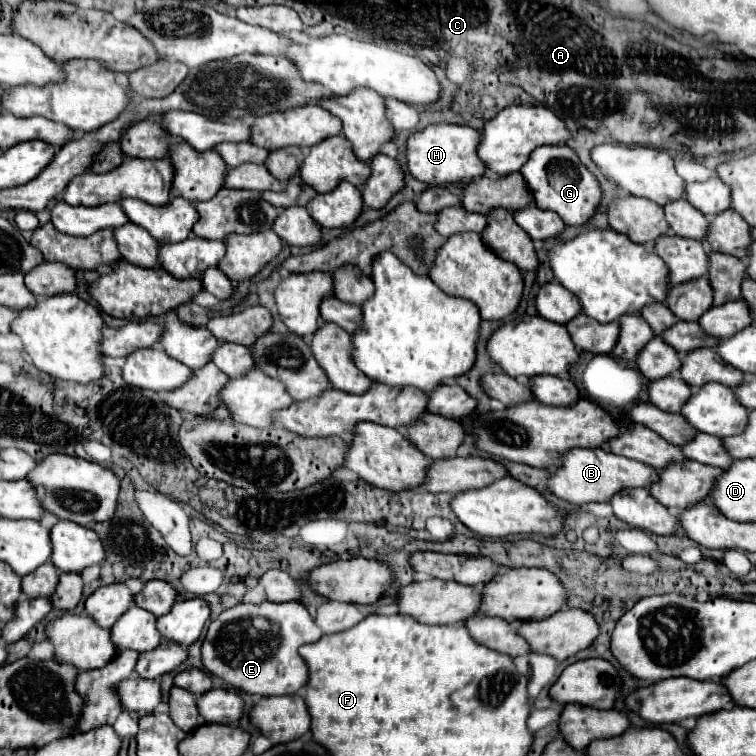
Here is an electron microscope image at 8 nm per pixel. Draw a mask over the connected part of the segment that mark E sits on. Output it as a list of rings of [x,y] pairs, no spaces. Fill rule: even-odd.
[[[302,602],[236,604],[210,622],[204,644],[204,668],[230,682],[240,692],[274,696],[294,694],[308,682],[308,666],[298,648],[322,638],[322,630]]]

